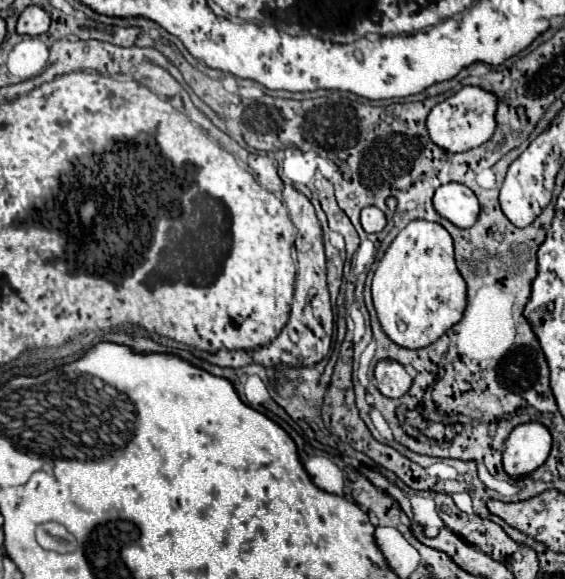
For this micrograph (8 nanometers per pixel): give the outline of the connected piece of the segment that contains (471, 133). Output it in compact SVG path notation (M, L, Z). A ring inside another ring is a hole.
M465 86L457 94L449 96L441 104L437 104L429 112L425 126L427 126L429 138L441 150L445 150L449 154L467 152L471 148L485 144L493 136L493 132L495 132L495 110L497 110L497 102L495 102L493 94L489 94L481 88L475 88L475 86Z

